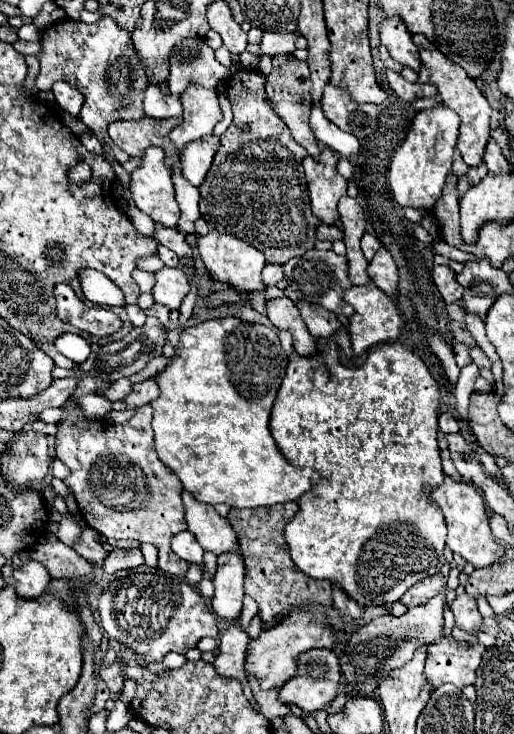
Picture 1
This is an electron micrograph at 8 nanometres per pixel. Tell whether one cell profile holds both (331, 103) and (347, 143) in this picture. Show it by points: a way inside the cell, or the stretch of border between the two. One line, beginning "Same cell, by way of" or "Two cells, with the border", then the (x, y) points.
Two cells, with the border (319, 103), (319, 107), (322, 107), (323, 115), (331, 123), (336, 124), (344, 132), (354, 134), (359, 139)

